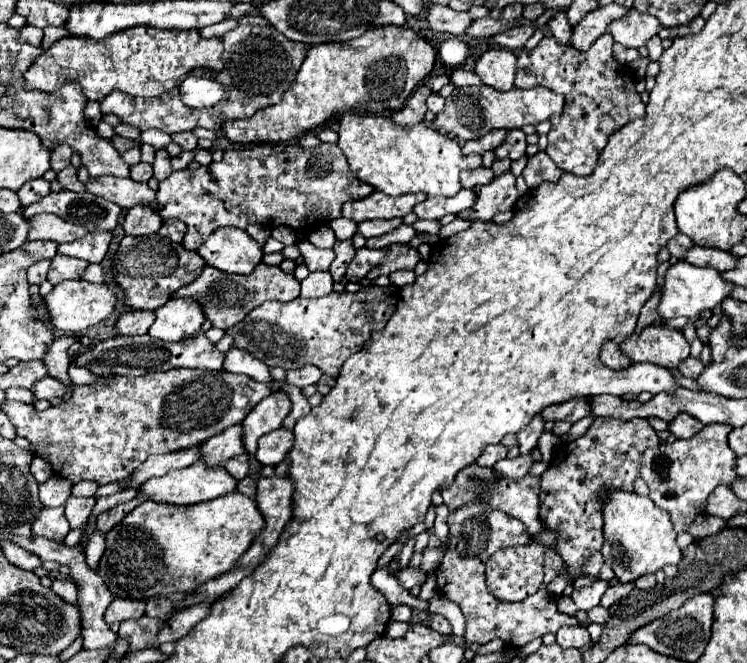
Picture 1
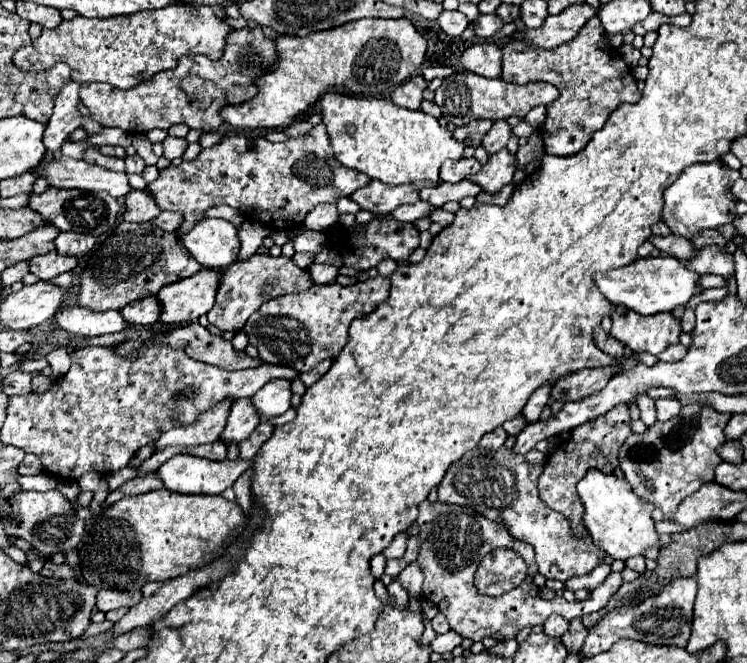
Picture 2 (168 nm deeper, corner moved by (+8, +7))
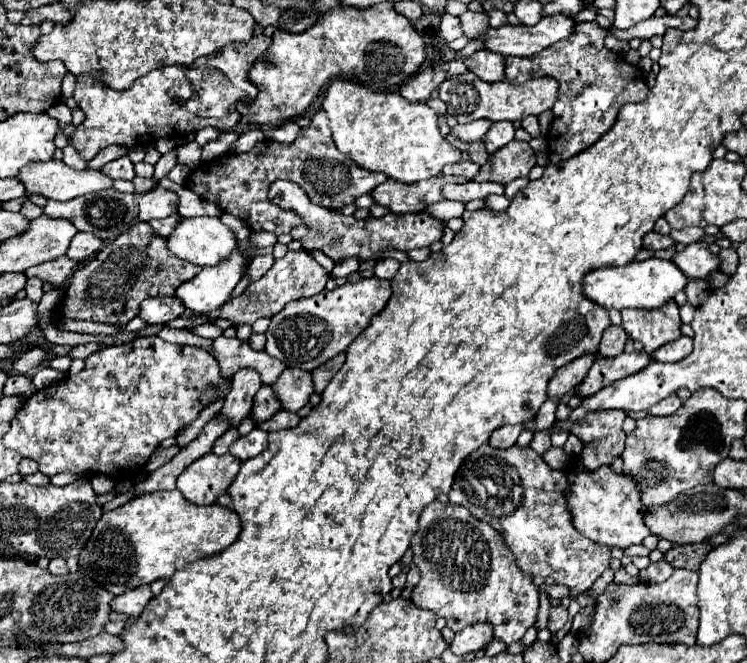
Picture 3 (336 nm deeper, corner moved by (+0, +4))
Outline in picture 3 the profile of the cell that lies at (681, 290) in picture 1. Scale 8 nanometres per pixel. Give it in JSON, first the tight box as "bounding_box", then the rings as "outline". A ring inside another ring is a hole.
{"bounding_box":[582,258,688,310],"outline":[[[650,258],[644,262],[632,262],[628,266],[618,266],[618,268],[600,268],[592,270],[590,276],[582,280],[584,294],[600,304],[602,308],[610,310],[624,310],[624,308],[642,308],[642,310],[658,310],[678,292],[682,292],[688,284],[688,278],[672,260],[660,260],[660,258]]]}

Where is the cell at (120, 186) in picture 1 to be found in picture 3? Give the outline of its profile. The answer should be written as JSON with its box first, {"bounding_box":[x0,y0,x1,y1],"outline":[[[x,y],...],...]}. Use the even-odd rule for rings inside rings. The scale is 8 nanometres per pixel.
{"bounding_box":[18,160,114,202],"outline":[[[62,160],[26,164],[18,178],[24,180],[28,194],[42,194],[60,202],[114,186],[114,180],[100,170],[74,170]]]}

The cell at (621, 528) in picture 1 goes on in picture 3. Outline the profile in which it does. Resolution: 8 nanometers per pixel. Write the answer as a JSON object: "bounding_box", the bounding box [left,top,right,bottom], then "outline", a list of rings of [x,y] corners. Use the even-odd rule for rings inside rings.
{"bounding_box":[566,466,650,550],"outline":[[[600,466],[592,472],[578,470],[566,500],[572,518],[576,520],[576,528],[580,528],[584,536],[598,542],[600,546],[626,550],[634,544],[642,544],[642,540],[650,534],[644,522],[646,506],[642,504],[636,482],[626,474],[616,474],[610,466]]]}

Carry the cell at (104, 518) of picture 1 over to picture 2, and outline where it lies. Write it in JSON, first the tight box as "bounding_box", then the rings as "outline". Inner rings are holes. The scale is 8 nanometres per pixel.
{"bounding_box":[104,473,164,507],"outline":[[[148,473],[144,477],[136,477],[132,481],[126,481],[124,485],[120,485],[116,491],[112,491],[108,495],[108,499],[104,501],[106,507],[128,497],[128,495],[140,495],[140,493],[148,493],[148,491],[154,491],[154,489],[162,489],[164,483],[160,481],[160,477],[156,477],[156,473]]]}

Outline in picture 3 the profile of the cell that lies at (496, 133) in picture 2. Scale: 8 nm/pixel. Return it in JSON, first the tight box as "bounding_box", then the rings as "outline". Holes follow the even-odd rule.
{"bounding_box":[484,122,514,154],"outline":[[[496,122],[496,124],[492,124],[488,136],[484,138],[484,144],[486,144],[488,154],[494,154],[494,152],[504,148],[512,140],[514,140],[514,126],[512,126],[512,122]]]}

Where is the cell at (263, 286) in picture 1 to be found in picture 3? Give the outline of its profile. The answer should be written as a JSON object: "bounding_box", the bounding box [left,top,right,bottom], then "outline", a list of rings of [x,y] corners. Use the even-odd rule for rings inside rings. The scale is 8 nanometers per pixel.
{"bounding_box":[220,250,330,326],"outline":[[[306,250],[288,252],[282,260],[276,260],[274,266],[260,280],[252,282],[242,292],[242,296],[228,300],[220,308],[220,318],[230,320],[234,326],[254,324],[258,318],[270,318],[270,316],[278,314],[292,300],[300,300],[300,298],[314,296],[314,294],[322,292],[328,278],[330,278],[330,274],[316,260],[312,260],[312,256]]]}

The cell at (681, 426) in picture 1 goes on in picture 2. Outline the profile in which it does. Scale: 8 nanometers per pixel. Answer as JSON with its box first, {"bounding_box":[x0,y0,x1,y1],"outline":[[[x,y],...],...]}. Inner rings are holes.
{"bounding_box":[656,399,680,421],"outline":[[[658,399],[656,401],[656,417],[658,421],[668,421],[680,413],[680,403],[674,399]]]}

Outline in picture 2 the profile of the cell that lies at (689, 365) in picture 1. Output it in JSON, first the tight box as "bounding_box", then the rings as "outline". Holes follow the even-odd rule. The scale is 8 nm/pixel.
{"bounding_box":[658,343,688,361],"outline":[[[676,343],[676,345],[668,345],[660,355],[658,355],[658,359],[660,361],[680,361],[684,355],[686,355],[686,351],[688,351],[688,347],[684,347],[682,343]]]}

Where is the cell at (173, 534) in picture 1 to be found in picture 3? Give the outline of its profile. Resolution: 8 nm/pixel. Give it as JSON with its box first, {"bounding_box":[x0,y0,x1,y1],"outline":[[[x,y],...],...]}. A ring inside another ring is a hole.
{"bounding_box":[78,490,240,596],"outline":[[[178,490],[142,494],[102,514],[84,552],[78,556],[78,564],[84,574],[118,596],[142,584],[172,578],[180,562],[190,564],[220,554],[236,542],[240,530],[238,514],[226,506],[196,506]]]}

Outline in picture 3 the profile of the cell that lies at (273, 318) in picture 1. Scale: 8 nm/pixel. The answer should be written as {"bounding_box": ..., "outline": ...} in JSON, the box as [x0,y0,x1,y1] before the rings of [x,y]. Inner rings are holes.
{"bounding_box":[266,278,392,372],"outline":[[[362,278],[358,282],[346,282],[336,290],[320,292],[316,296],[286,304],[282,312],[270,318],[266,334],[266,354],[282,360],[286,366],[296,366],[306,372],[316,370],[340,352],[346,352],[358,332],[368,326],[372,314],[378,314],[392,296],[390,280]]]}

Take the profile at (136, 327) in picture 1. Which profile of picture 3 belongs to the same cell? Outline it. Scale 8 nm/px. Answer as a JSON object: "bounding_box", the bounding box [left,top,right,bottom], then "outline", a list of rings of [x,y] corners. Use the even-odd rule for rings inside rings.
{"bounding_box":[140,296,184,324],"outline":[[[176,296],[172,298],[146,298],[140,306],[140,318],[146,324],[166,324],[178,318],[184,312],[184,306]]]}

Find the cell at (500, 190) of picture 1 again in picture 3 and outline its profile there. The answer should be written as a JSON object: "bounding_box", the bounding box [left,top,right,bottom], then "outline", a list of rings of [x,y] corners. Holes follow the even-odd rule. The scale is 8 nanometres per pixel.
{"bounding_box":[476,140,536,184],"outline":[[[512,140],[504,150],[494,152],[490,160],[482,166],[476,182],[498,182],[508,184],[520,176],[528,176],[532,166],[536,164],[534,150],[528,142]]]}

